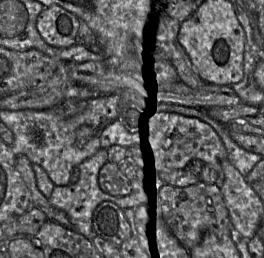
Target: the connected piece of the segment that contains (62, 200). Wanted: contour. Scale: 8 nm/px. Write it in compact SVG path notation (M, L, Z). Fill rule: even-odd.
M100 148L92 156L86 158L77 167L79 169L79 178L76 183L69 184L67 186L55 186L54 183L49 178L46 171L38 164L32 163L32 169L36 177L36 184L39 191L44 195L45 198L56 208L64 211L72 224L72 229L86 238L91 238L93 236L92 230L92 213L94 209L102 202L109 201L117 205L119 208L126 209L125 219L126 219L126 240L131 237L131 227L130 220L132 220L132 210L131 208L137 203L142 191L146 187L142 187L133 191L131 194L121 197L115 197L104 193L98 185L98 174L101 167L108 162L107 159L107 149Z

